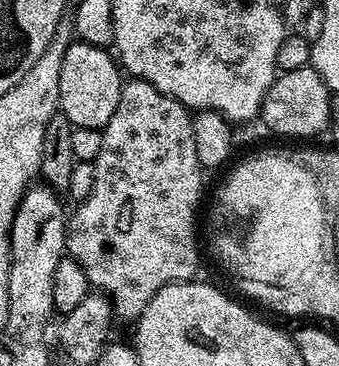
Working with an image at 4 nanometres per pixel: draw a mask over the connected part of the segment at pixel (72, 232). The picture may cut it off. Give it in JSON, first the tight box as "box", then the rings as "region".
{"box":[66,81,205,323],"region":[[[145,81],[139,82],[138,88],[140,88],[140,101],[132,101],[127,102],[126,105],[126,113],[128,109],[128,134],[124,137],[124,165],[108,165],[105,169],[102,169],[102,193],[104,189],[104,197],[100,197],[101,195],[93,195],[91,197],[87,197],[85,201],[79,202],[75,206],[76,214],[69,216],[66,221],[66,253],[67,256],[73,257],[74,260],[79,263],[82,268],[86,271],[86,279],[88,280],[89,286],[93,290],[99,291],[104,294],[105,297],[108,298],[112,303],[112,311],[113,314],[117,318],[120,317],[124,321],[128,321],[128,323],[135,322],[136,318],[142,315],[142,311],[146,307],[146,303],[150,303],[150,299],[154,299],[154,295],[158,295],[158,291],[162,291],[162,287],[166,287],[167,285],[173,285],[175,281],[190,281],[193,280],[197,276],[196,273],[196,208],[200,205],[200,192],[204,189],[204,177],[205,174],[202,172],[202,166],[198,163],[198,151],[194,151],[194,135],[192,134],[192,118],[193,114],[190,110],[185,107],[182,103],[178,103],[174,99],[170,99],[166,95],[162,95],[162,91],[158,91],[158,87],[154,87],[150,83],[146,83]]]}

